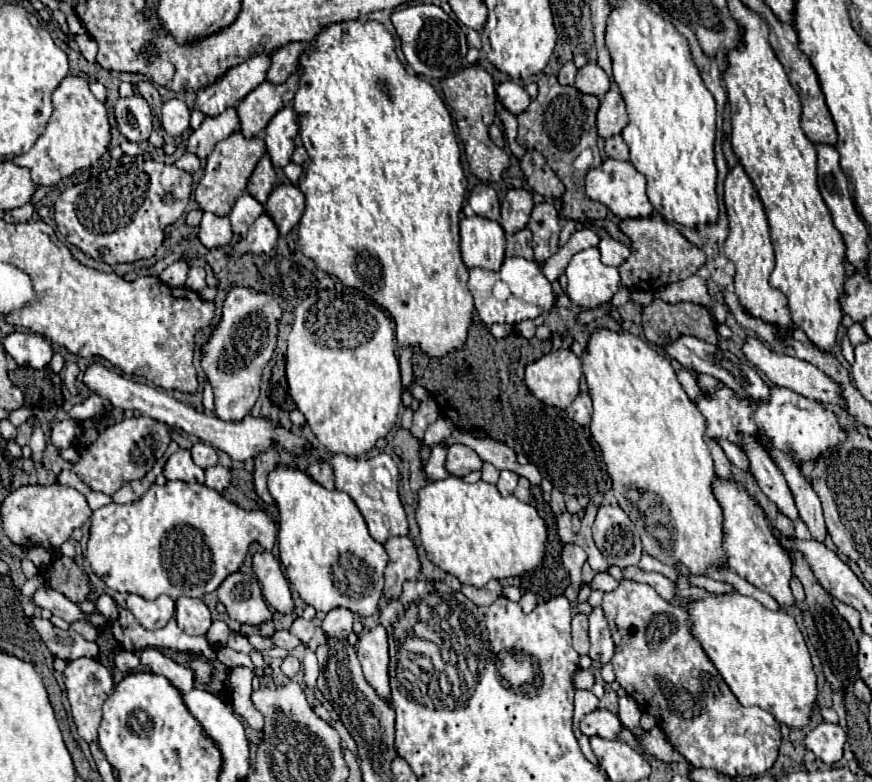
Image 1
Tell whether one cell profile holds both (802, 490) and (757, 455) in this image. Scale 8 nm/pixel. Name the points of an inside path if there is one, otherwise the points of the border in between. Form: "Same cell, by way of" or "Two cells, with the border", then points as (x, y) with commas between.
Two cells, with the border (769, 450), (769, 455), (772, 457), (774, 464), (782, 473), (782, 476), (785, 476), (786, 482), (789, 484), (799, 517)

